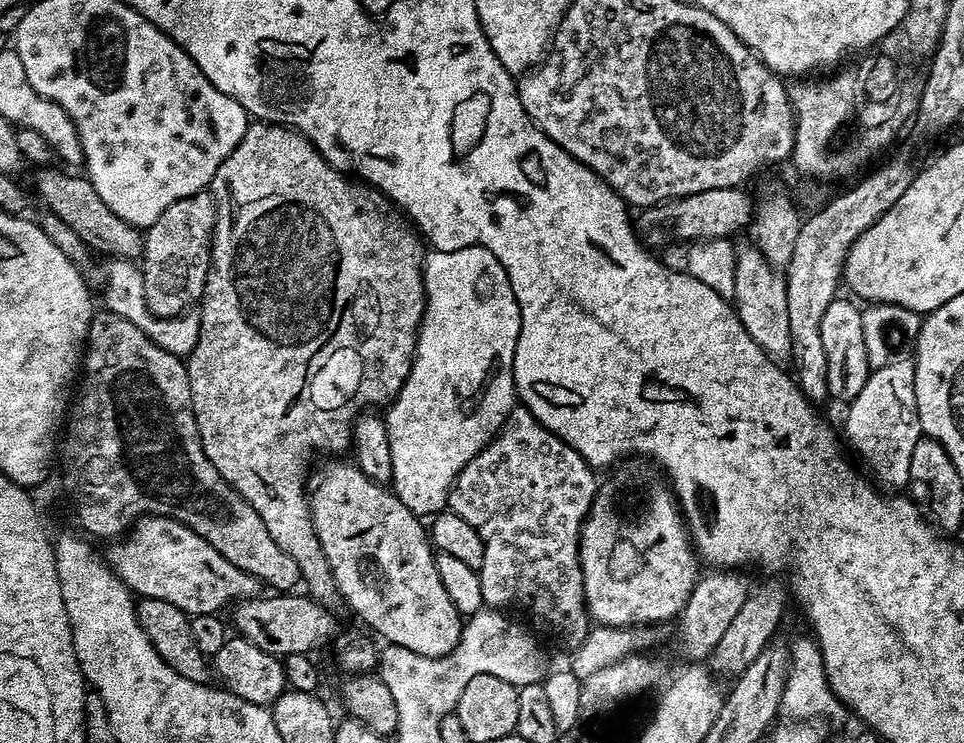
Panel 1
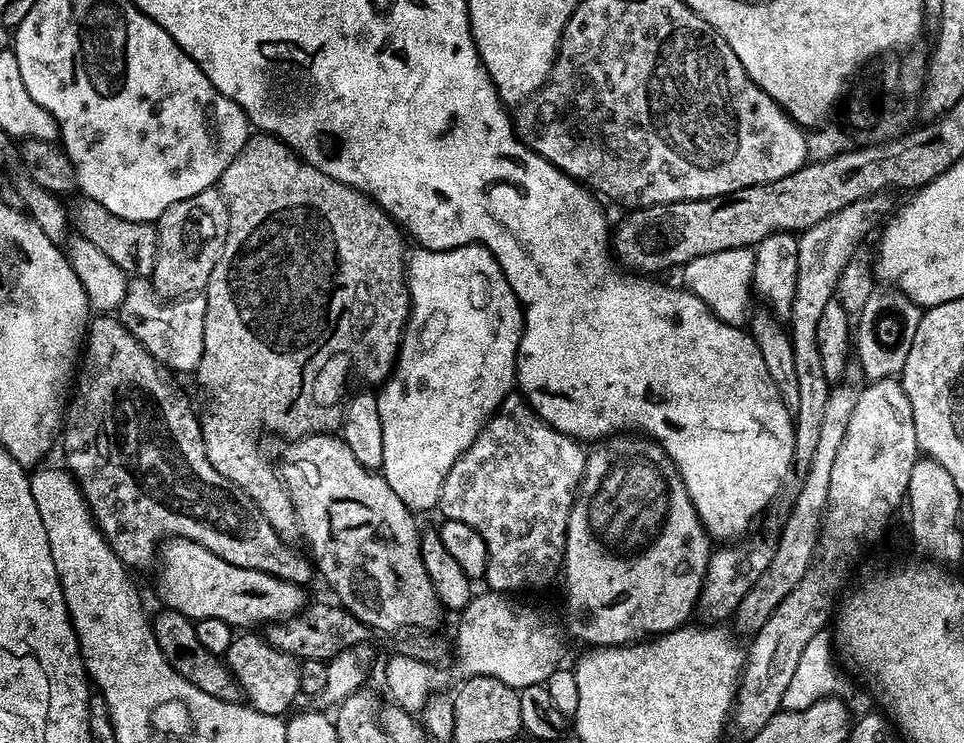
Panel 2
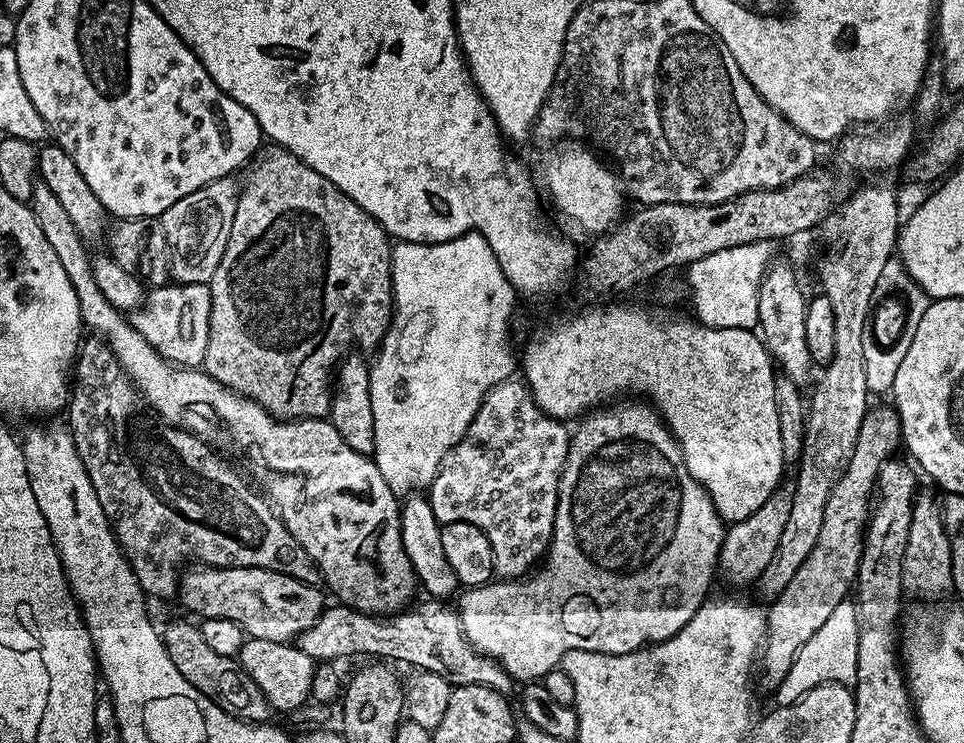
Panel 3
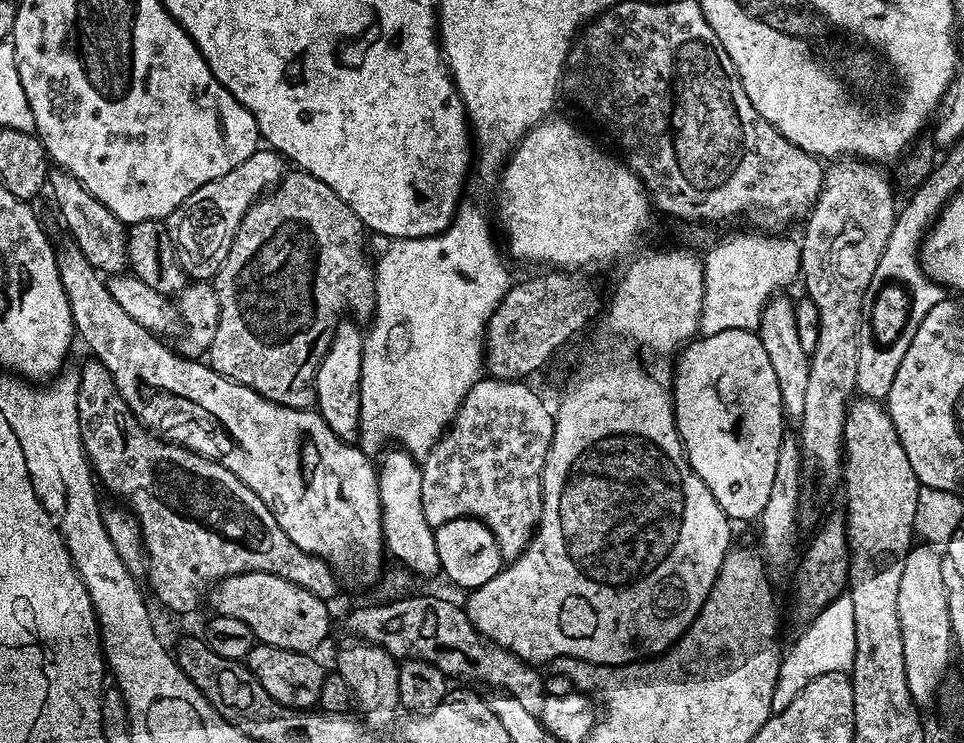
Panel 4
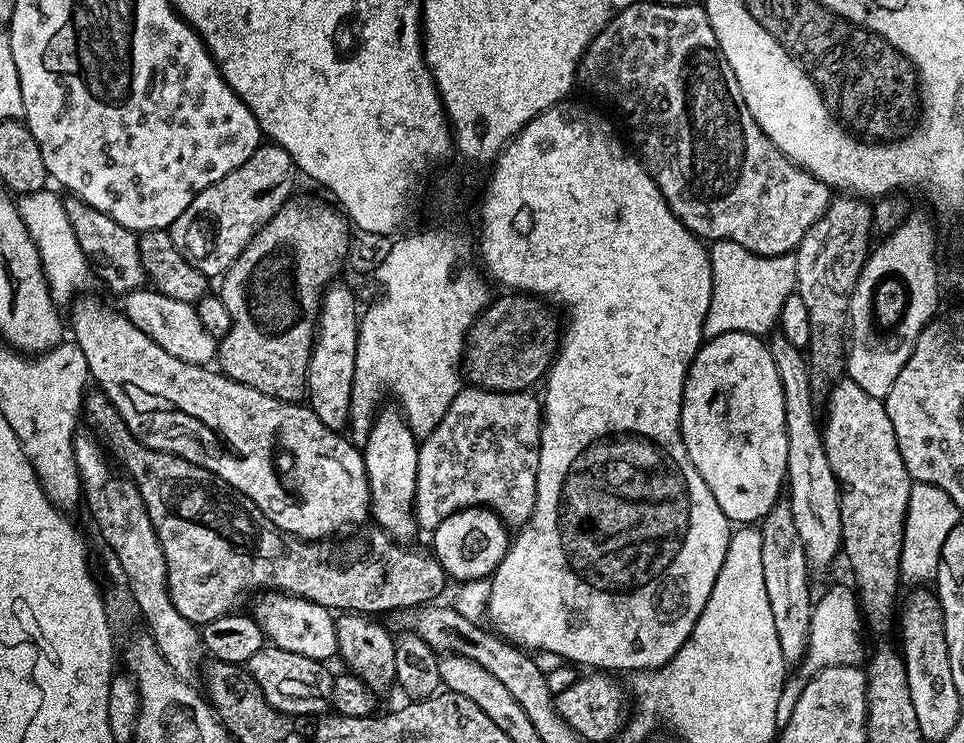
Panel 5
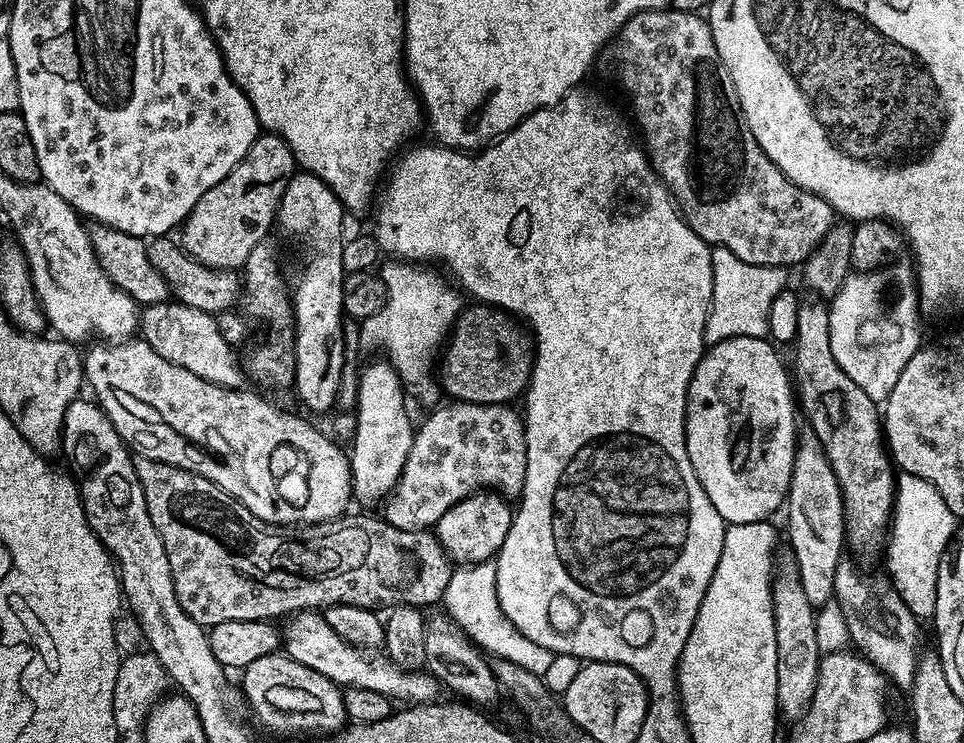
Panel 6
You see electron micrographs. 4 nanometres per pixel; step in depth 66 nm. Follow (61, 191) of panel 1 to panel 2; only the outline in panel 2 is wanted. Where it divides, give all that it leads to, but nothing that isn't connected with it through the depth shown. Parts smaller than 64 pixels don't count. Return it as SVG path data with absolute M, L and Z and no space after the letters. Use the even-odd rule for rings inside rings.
M80 198L76 205L71 205L70 224L79 236L94 242L94 246L103 250L110 257L110 262L127 272L129 277L151 277L158 254L158 228L155 223L130 222L126 218L118 218L118 214L110 214L110 210L98 202Z

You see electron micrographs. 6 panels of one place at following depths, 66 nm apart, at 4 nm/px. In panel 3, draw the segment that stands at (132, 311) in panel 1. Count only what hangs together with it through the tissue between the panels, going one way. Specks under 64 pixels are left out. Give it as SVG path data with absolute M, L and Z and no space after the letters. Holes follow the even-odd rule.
M169 282L163 288L153 288L143 304L131 313L132 325L154 346L162 358L181 368L200 368L210 342L210 306L212 289L208 284L178 284Z

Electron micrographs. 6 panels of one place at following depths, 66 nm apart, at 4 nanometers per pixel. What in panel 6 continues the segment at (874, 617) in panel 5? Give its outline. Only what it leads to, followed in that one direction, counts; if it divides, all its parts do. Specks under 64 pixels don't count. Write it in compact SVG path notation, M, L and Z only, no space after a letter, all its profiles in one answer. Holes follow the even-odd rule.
M805 299L798 310L798 330L794 341L796 353L790 360L790 376L794 381L794 392L798 397L798 406L806 419L807 427L818 434L818 442L822 442L822 450L838 478L840 493L844 499L844 534L847 547L853 552L855 559L881 559L886 548L888 530L892 522L892 503L896 500L896 477L891 455L886 447L882 412L877 401L870 398L855 384L846 378L846 374L838 366L834 354L830 350L830 322L828 321L829 305L823 299Z

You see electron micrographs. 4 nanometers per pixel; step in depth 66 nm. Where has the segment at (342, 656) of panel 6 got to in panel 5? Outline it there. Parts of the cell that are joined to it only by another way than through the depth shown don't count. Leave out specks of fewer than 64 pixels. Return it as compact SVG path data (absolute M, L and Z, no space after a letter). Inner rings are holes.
M275 590L265 591L260 598L261 600L250 608L250 614L274 646L323 662L337 655L336 618L331 609L310 602L308 599L286 595Z

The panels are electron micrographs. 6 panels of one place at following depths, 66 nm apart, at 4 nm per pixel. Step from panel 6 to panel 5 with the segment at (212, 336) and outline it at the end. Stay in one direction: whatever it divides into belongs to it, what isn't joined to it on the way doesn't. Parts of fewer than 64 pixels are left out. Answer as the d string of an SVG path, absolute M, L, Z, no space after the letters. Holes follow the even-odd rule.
M155 287L135 288L123 297L122 311L142 334L154 338L166 354L174 354L174 358L182 358L182 362L191 364L211 365L218 356L218 340L202 326L202 318L198 318L196 304L178 302L178 298L170 298L157 292Z

